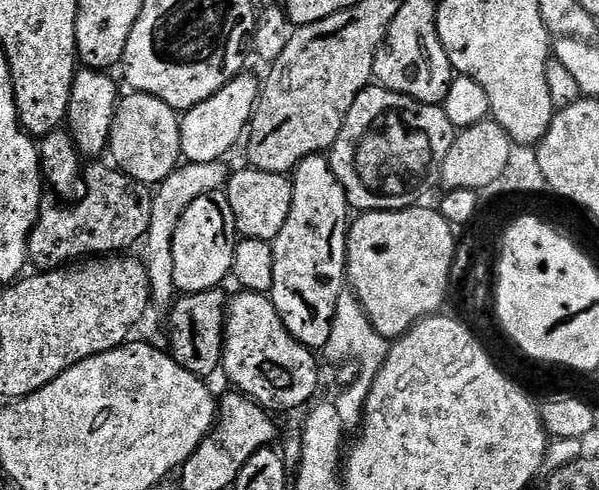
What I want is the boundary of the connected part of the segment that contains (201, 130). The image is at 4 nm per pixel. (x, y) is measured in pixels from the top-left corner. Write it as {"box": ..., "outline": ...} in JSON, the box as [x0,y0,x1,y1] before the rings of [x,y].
{"box":[179,72,261,163],"outline":[[[240,72],[234,79],[224,84],[215,95],[209,96],[203,103],[199,103],[186,111],[179,118],[179,153],[188,163],[192,162],[213,162],[218,163],[235,145],[240,145],[245,131],[251,121],[251,114],[255,110],[255,103],[259,100],[261,89],[260,79],[254,78],[248,72]]]}

